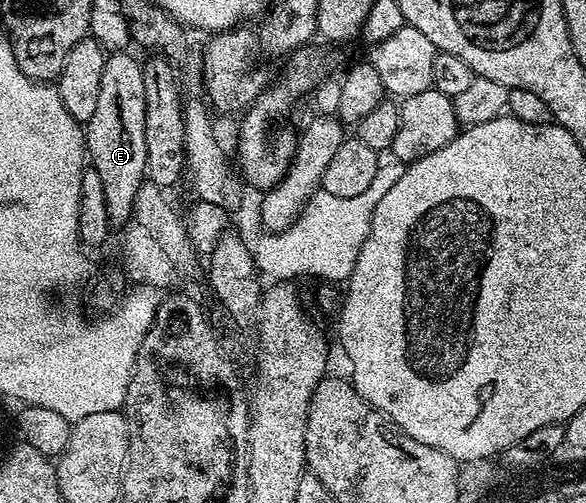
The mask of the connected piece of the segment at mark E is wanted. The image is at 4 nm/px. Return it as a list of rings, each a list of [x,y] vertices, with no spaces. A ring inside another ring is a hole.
[[[112,53],[104,60],[102,86],[94,117],[86,124],[86,159],[102,177],[106,213],[114,225],[133,218],[134,197],[146,182],[146,81],[141,60],[132,53]]]

